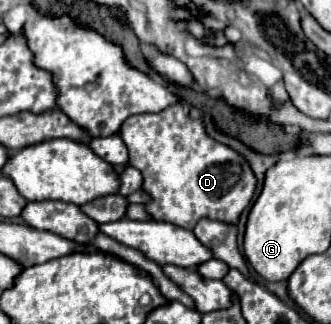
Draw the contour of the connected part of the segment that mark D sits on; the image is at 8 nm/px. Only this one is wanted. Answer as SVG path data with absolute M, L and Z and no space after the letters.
M173 104L171 108L159 112L159 114L137 114L129 116L123 122L123 128L119 130L119 136L123 138L127 150L129 150L129 164L141 170L143 174L143 190L151 196L151 200L145 204L147 212L155 220L171 222L181 228L191 230L197 220L211 216L213 220L221 222L237 222L237 216L249 206L255 188L257 188L257 178L249 166L249 162L235 152L233 148L213 140L205 132L205 124L199 118L191 118L185 110L183 104Z

